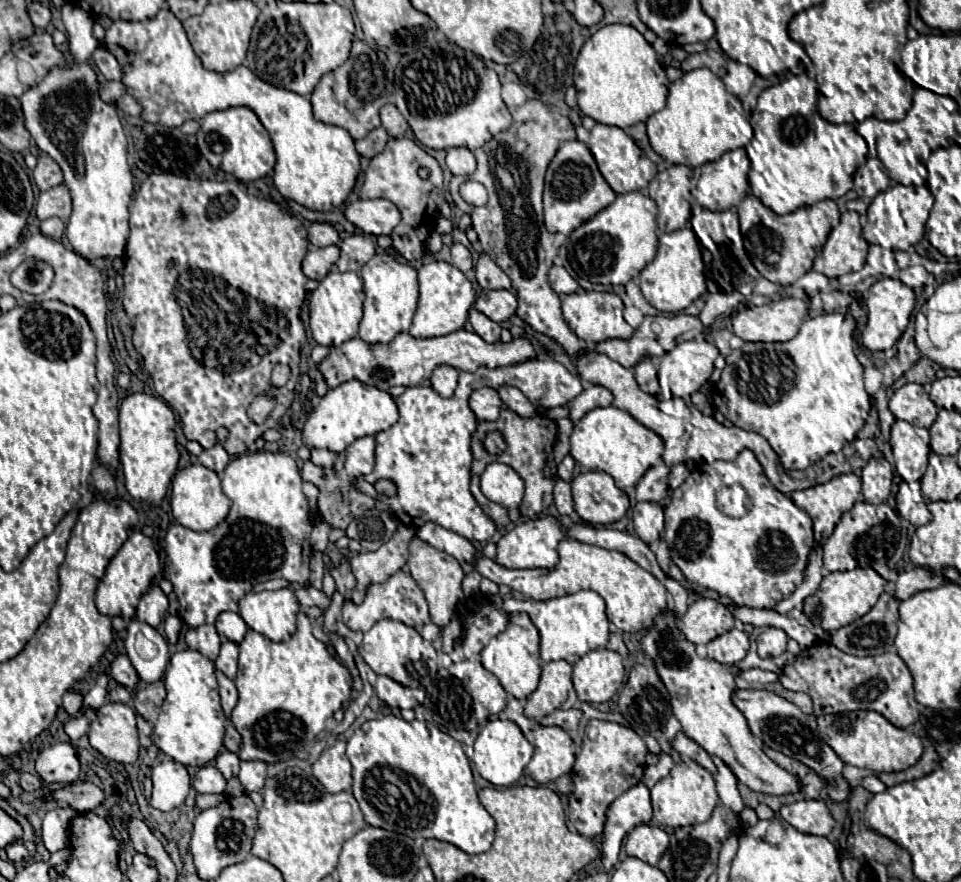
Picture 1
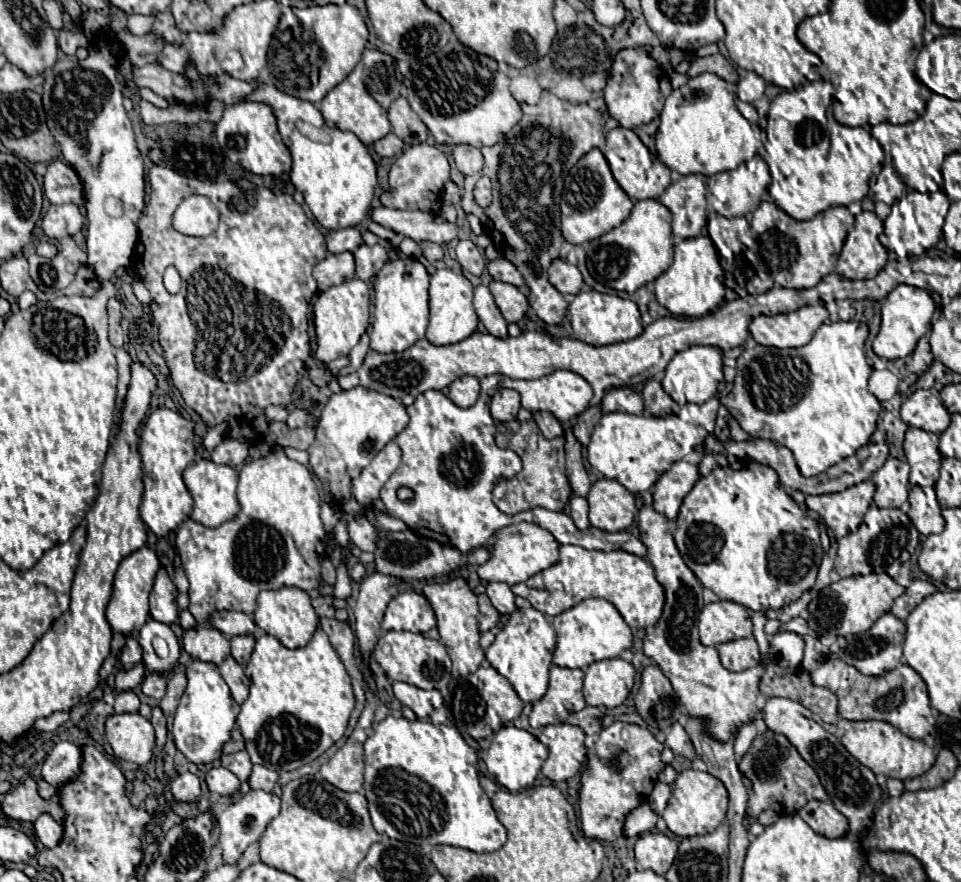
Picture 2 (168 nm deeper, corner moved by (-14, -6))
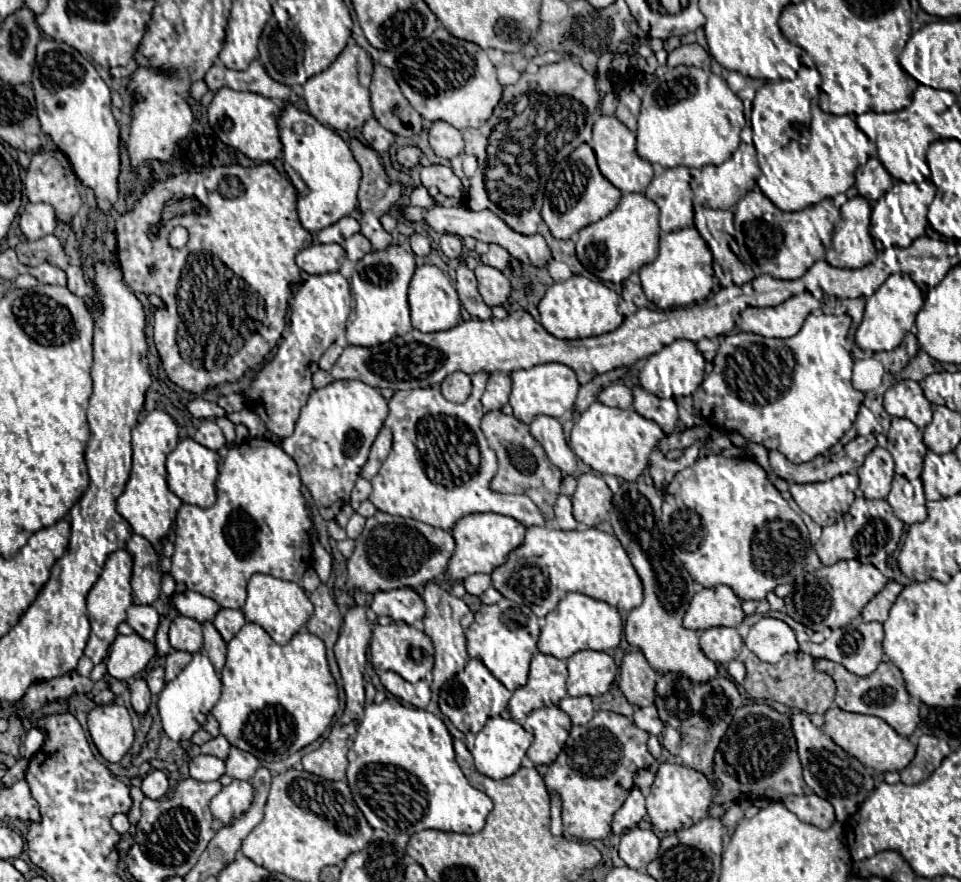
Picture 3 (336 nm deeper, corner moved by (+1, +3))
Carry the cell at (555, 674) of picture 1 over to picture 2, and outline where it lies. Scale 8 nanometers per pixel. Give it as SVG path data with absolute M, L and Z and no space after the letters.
M551 666L549 688L545 696L533 704L533 710L529 714L531 728L565 722L571 712L583 710L587 704L581 688L583 688L583 670Z

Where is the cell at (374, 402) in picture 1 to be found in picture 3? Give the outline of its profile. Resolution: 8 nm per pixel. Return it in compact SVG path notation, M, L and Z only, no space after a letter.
M354 379L334 381L312 391L308 403L300 411L294 433L282 439L280 447L296 461L296 465L300 465L300 479L312 493L314 503L326 521L332 521L350 501L358 471L386 417L388 403L378 389Z

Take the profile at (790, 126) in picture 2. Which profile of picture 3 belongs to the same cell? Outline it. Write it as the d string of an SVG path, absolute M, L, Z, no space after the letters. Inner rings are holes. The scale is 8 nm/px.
M802 65L797 75L798 77L792 81L781 79L768 81L764 87L760 87L756 91L750 117L753 144L758 151L758 163L762 169L758 185L762 193L782 211L800 211L826 197L846 193L854 185L854 171L864 165L869 158L877 155L875 143L858 129L852 117L848 115L838 117L811 107L811 100L817 98L820 93L822 78L818 70ZM794 91L802 91L802 101L796 97ZM816 131L820 131L820 135L814 135Z

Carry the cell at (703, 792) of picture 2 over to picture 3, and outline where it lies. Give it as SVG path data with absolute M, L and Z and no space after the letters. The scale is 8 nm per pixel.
M660 763L656 771L656 779L650 787L650 793L646 797L646 809L652 825L660 831L678 831L684 827L692 827L700 819L708 815L708 809L712 805L712 799L716 795L716 789L712 787L710 779L694 771L686 765L676 765L676 763Z

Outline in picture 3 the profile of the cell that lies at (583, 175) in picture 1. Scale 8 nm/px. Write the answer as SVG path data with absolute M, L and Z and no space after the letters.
M582 143L562 163L554 167L546 183L542 219L546 221L556 239L570 239L586 225L606 217L618 205L618 201L620 191L616 191L616 187L608 179L604 179L600 171L596 171L596 155L586 143Z

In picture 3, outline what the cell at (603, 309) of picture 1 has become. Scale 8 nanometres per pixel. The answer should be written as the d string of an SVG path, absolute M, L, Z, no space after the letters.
M572 275L562 283L554 283L546 295L542 297L540 309L540 323L548 333L558 339L580 339L592 335L604 335L618 329L624 321L624 315L618 311L620 297L616 291L608 289L602 283L590 281L580 275Z

